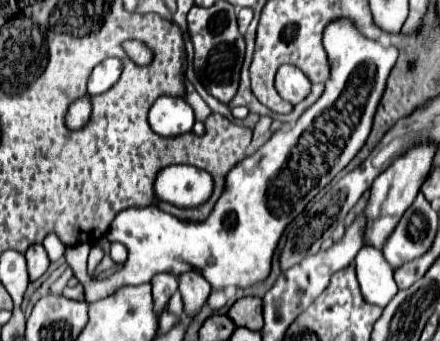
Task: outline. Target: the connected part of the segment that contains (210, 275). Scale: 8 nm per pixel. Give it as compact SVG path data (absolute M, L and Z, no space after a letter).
M335 20L327 26L325 32L325 50L331 60L331 76L325 82L325 94L315 102L291 130L279 130L271 136L271 140L261 146L257 152L253 152L245 162L237 164L229 174L225 182L225 192L221 194L219 202L215 204L211 216L197 224L197 222L181 222L171 214L145 208L127 208L117 214L113 220L107 238L113 242L121 242L129 250L129 258L125 266L115 272L109 280L95 280L89 282L87 272L81 272L81 284L85 286L85 300L95 302L109 294L113 294L121 286L139 286L151 282L155 274L173 274L181 276L187 270L197 270L211 288L249 288L253 284L263 282L271 274L271 262L273 254L277 250L277 244L293 220L293 214L301 214L305 210L305 204L311 202L313 196L319 194L321 188L325 188L365 146L365 140L373 126L373 116L377 112L377 106L381 102L381 96L385 92L387 78L391 74L391 68L397 62L399 50L395 46L381 46L377 40L369 40L357 32L357 28L349 20Z

